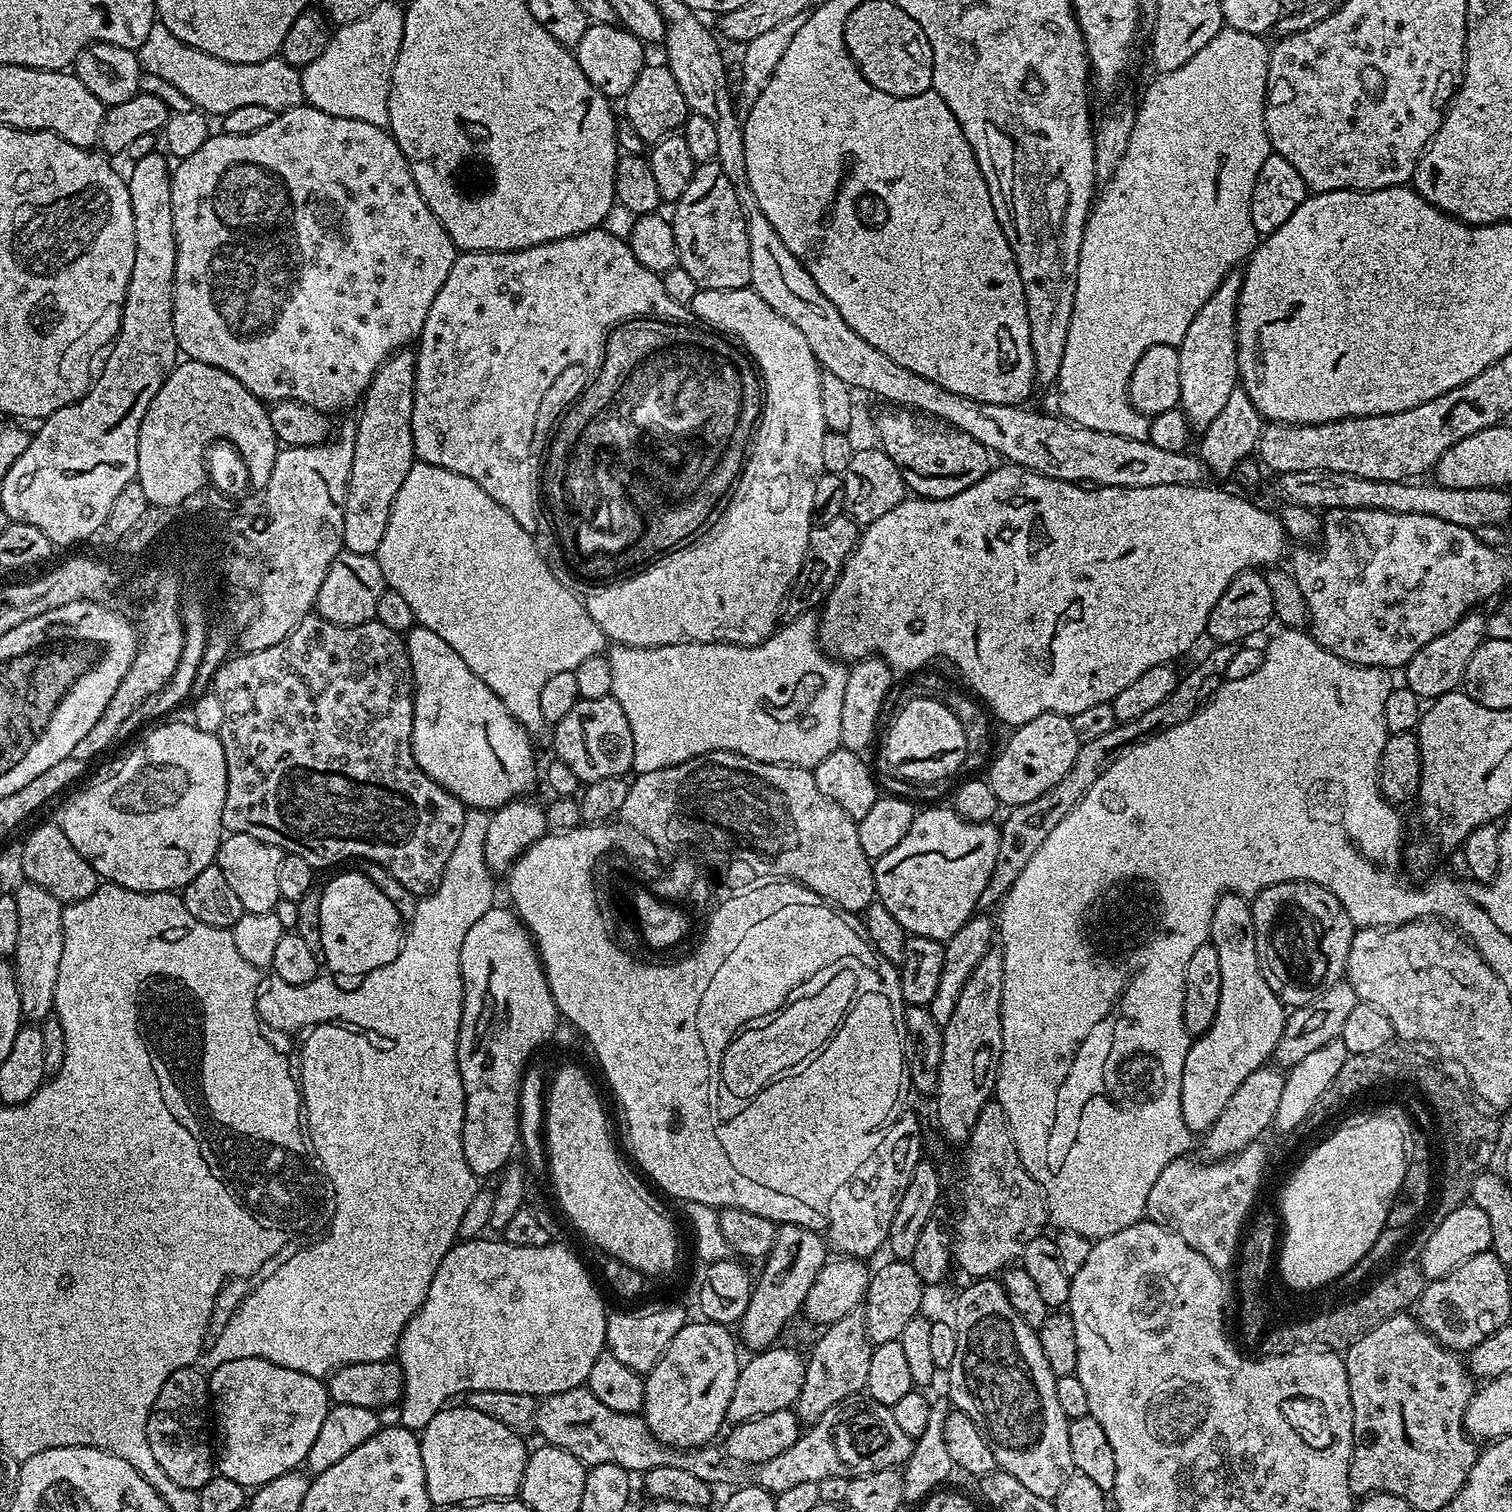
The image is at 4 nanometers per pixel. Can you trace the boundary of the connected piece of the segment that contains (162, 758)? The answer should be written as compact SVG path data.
M160 722L149 727L143 733L144 740L140 740L109 772L104 772L101 776L96 776L68 805L64 808L64 817L58 820L61 828L64 829L66 838L70 838L70 846L86 858L86 862L97 874L101 881L109 884L121 884L124 888L129 888L135 892L176 892L186 887L206 866L210 866L216 859L216 851L220 848L222 839L222 806L226 798L226 782L228 781L228 771L226 770L226 758L224 757L224 747L220 745L219 735L198 730L191 722L185 724L168 724L172 722Z

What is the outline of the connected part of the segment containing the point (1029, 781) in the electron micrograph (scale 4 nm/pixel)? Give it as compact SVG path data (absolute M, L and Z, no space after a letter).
M1047 712L1038 714L1038 718L1019 725L1013 731L1016 733L1005 742L1004 749L997 754L996 761L992 764L992 769L986 773L987 782L994 790L997 801L1001 805L1015 806L1022 802L1034 802L1034 798L1046 794L1046 790L1050 790L1050 786L1062 782L1062 778L1068 773L1070 766L1074 766L1074 758L1082 743L1082 736L1076 733L1076 728L1072 724L1075 723L1060 712Z

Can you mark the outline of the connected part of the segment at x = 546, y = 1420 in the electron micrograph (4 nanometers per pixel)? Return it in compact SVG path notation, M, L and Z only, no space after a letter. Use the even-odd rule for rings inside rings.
M587 1386L562 1390L558 1394L543 1397L536 1405L534 1428L535 1431L540 1431L544 1444L552 1444L555 1448L574 1454L574 1458L578 1458L586 1466L617 1464L629 1474L643 1474L658 1466L678 1466L682 1470L690 1470L690 1474L713 1486L719 1485L719 1480L728 1476L729 1461L721 1449L720 1453L716 1446L687 1450L668 1448L658 1438L654 1438L643 1415L631 1416L618 1414L618 1410L610 1410L610 1406L594 1398Z

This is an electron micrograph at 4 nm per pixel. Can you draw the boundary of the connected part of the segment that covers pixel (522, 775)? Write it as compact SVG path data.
M423 626L413 627L412 631L407 633L406 643L408 646L408 657L412 663L412 678L414 681L414 726L412 727L412 753L418 762L418 766L430 778L434 778L434 782L438 782L450 794L458 797L462 803L468 808L482 808L485 810L495 810L504 804L509 804L511 800L523 797L536 784L536 756L532 753L532 740L527 728L523 728L519 722L510 714L510 710L506 710L506 706L502 702L502 698L498 698L498 694L494 694L494 690L490 690L487 682L478 674L474 674L474 670L470 670L470 666L466 664L453 648L444 642L442 638L438 638L438 634L434 634L434 630Z

